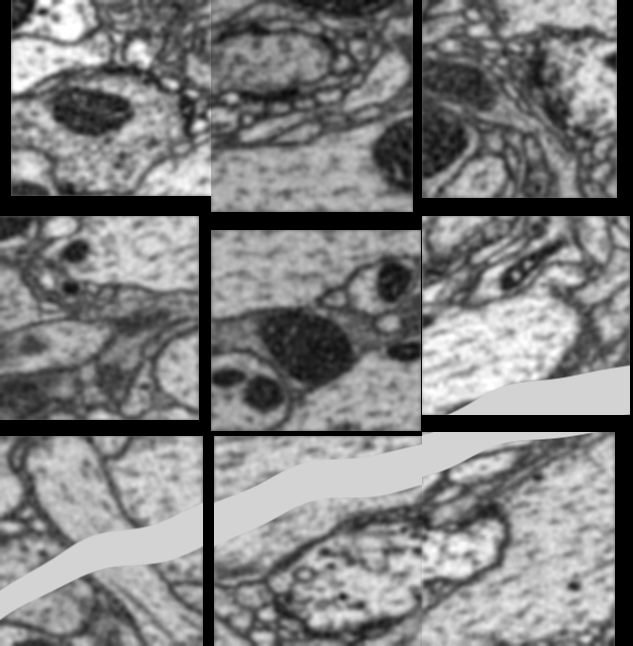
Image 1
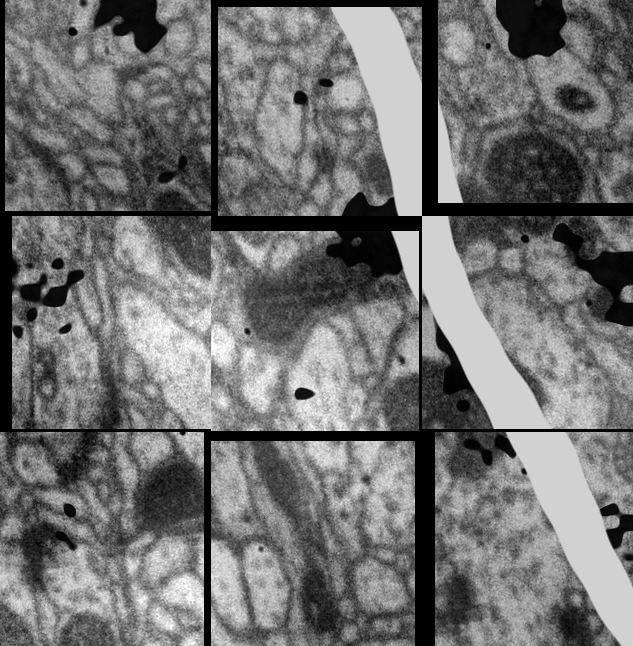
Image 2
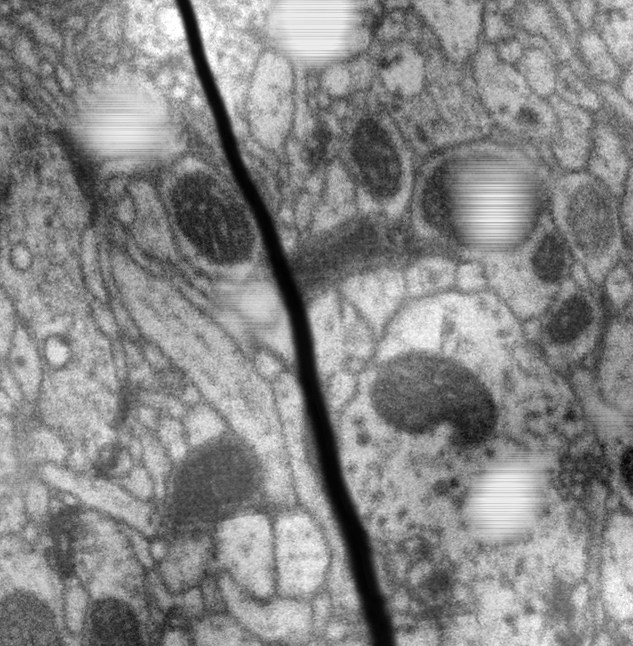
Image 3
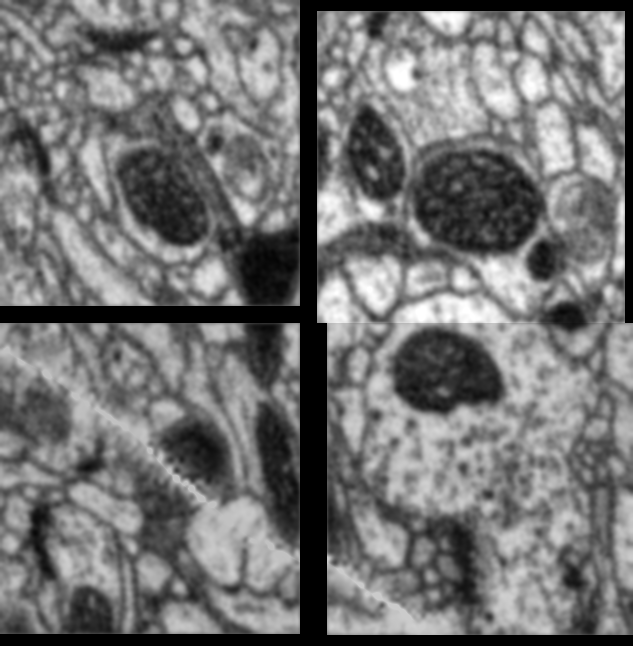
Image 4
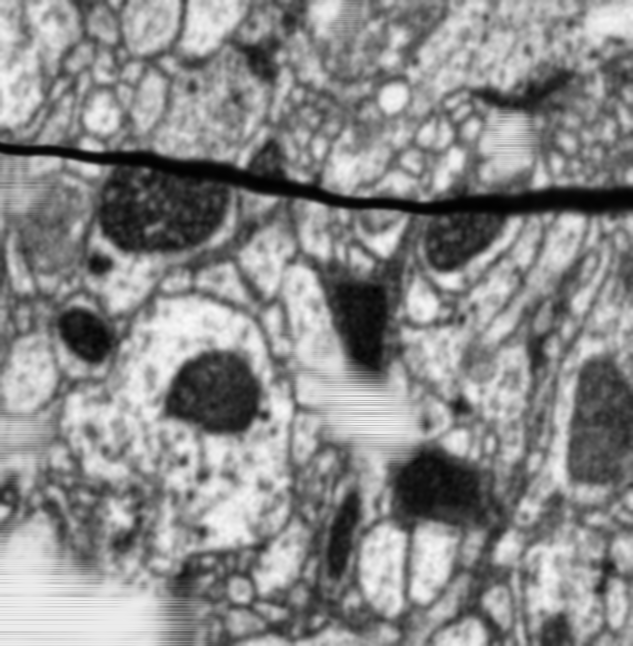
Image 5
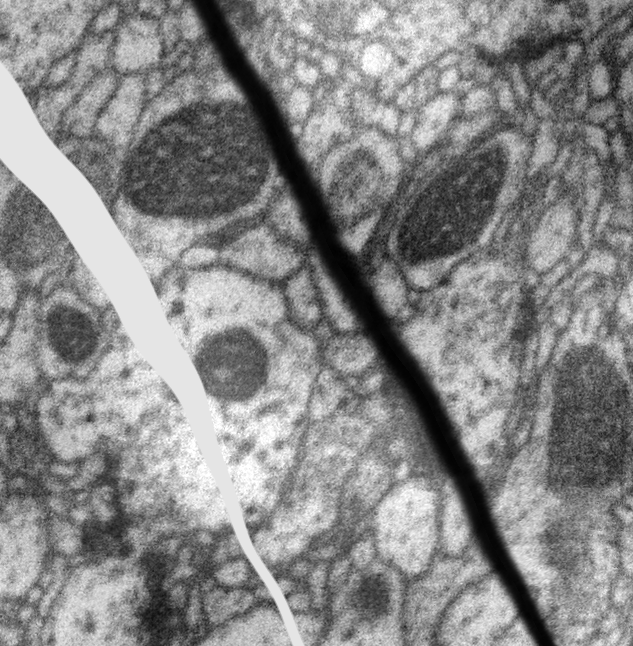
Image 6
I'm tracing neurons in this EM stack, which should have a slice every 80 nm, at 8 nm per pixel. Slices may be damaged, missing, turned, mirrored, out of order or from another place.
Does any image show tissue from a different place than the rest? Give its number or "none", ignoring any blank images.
1

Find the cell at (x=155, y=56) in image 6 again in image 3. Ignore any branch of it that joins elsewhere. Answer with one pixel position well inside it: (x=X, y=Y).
(x=541, y=72)

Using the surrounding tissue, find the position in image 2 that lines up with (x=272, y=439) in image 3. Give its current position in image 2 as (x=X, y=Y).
(x=223, y=465)

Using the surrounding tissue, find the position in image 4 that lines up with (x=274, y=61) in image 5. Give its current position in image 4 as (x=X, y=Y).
(x=360, y=21)

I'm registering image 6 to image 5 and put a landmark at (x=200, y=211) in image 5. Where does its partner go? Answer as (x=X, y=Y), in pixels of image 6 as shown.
(x=230, y=183)

